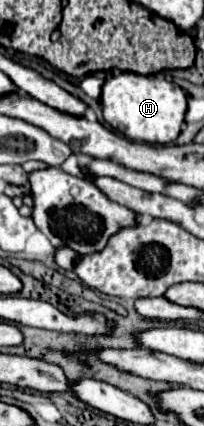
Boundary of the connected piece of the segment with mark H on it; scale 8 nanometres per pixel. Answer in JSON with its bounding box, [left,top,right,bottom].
[102,72,186,144]

